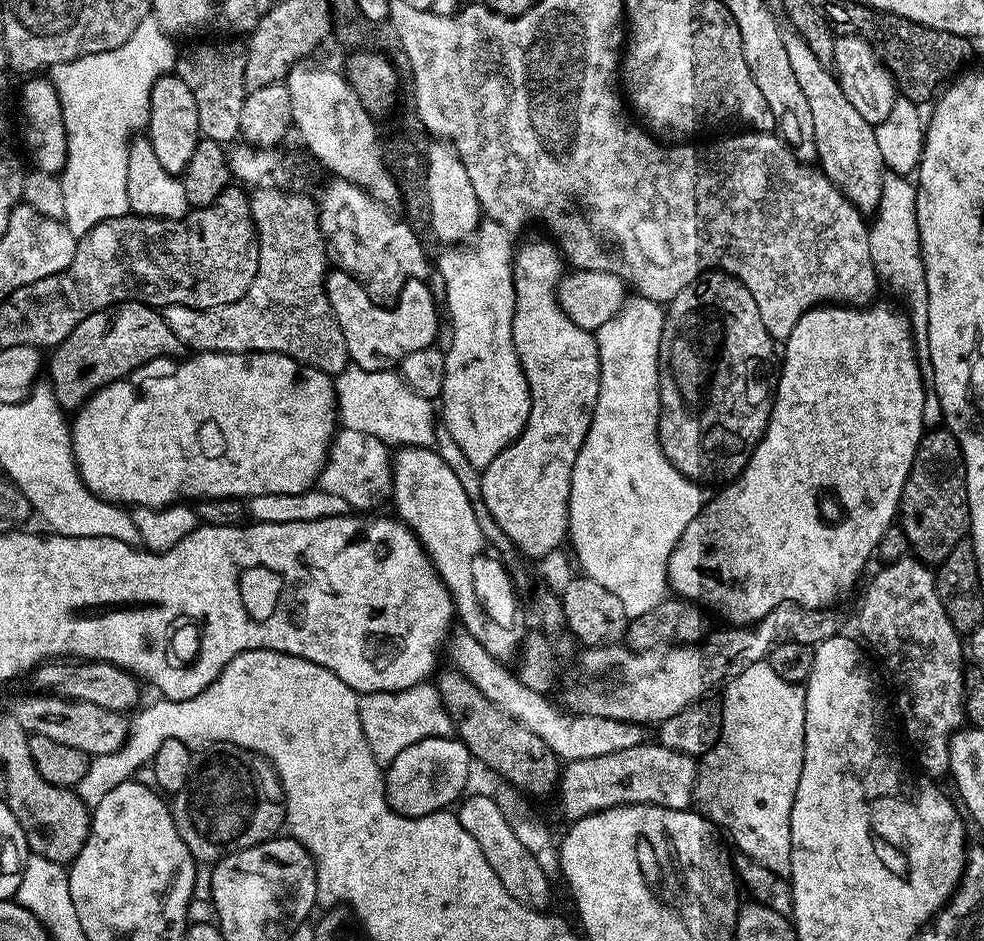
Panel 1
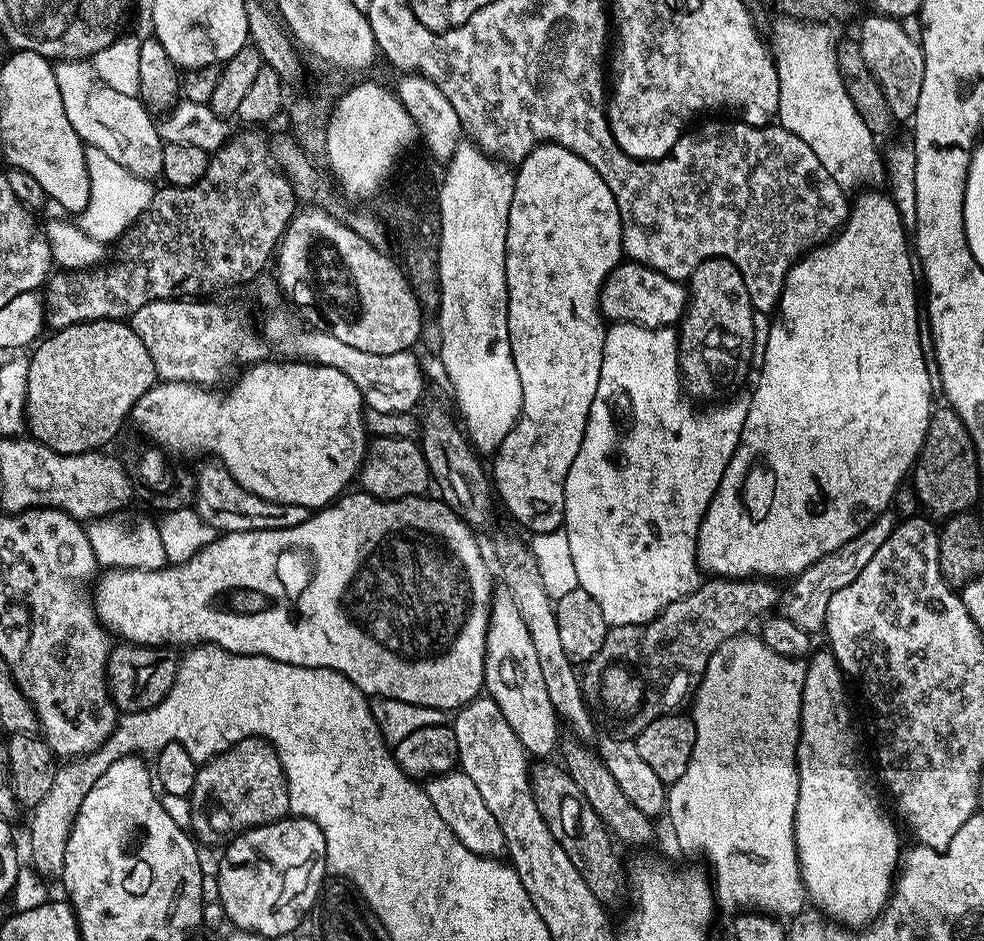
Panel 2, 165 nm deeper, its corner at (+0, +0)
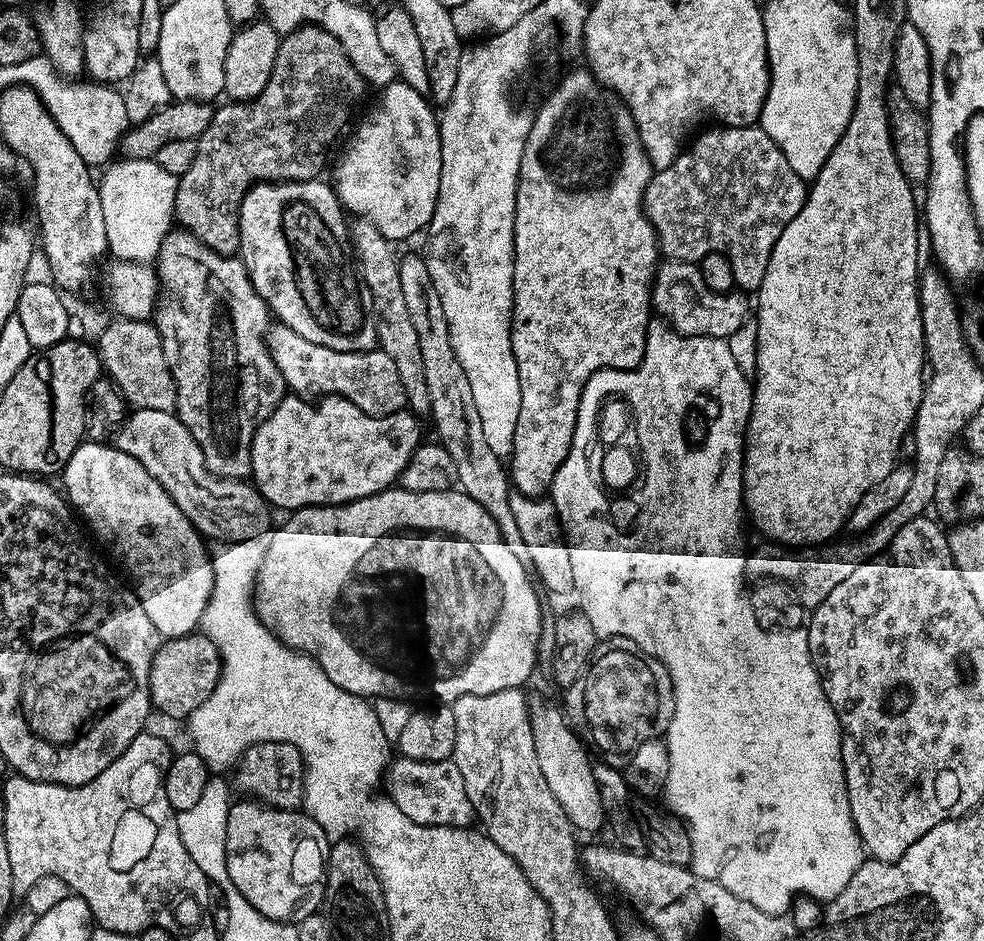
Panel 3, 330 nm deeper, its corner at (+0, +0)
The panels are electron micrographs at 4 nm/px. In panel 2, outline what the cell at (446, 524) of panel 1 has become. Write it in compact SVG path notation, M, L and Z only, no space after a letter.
M506 586L497 587L492 597L492 616L488 619L486 636L483 691L487 699L495 702L498 710L506 714L510 730L518 734L518 740L522 742L529 757L548 758L551 752L557 751L562 739L561 725L554 706L550 706L546 682L542 682L542 666L538 666L538 653L534 650L534 642L530 642L530 630L526 630L526 622L522 622L522 614L518 614L518 606Z

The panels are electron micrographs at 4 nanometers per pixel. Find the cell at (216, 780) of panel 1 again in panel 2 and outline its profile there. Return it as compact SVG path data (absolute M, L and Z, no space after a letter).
M247 736L245 740L235 741L231 748L201 763L196 770L194 790L190 799L192 802L190 832L201 845L227 846L234 837L241 836L248 829L257 828L263 824L273 824L289 815L288 783L284 777L280 756L267 740L262 740L258 736Z

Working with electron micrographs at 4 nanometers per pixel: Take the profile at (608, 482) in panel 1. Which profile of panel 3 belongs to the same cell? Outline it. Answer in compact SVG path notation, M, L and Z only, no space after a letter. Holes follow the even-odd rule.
M659 318L653 319L648 326L647 353L639 357L638 363L635 366L628 366L623 370L619 367L603 368L595 372L586 382L586 386L582 390L580 401L578 402L578 416L576 418L576 425L574 426L572 445L562 462L562 466L558 466L558 470L554 474L554 480L550 489L550 499L554 507L556 507L563 535L566 537L566 543L569 548L570 565L571 569L574 570L575 595L577 597L580 596L579 611L584 612L586 618L590 618L590 626L594 626L597 637L611 638L621 636L622 638L630 638L630 642L634 642L636 647L641 648L649 658L659 662L668 671L668 677L672 683L672 693L674 694L674 714L670 718L670 726L666 733L666 743L668 753L670 754L670 774L668 775L668 781L666 782L662 796L663 799L668 799L666 801L668 811L674 813L688 827L690 846L692 847L692 862L690 865L692 871L710 882L718 882L718 886L726 886L726 890L730 890L730 894L742 898L742 902L750 902L750 906L758 906L758 910L762 910L771 916L779 916L789 911L787 908L791 906L792 899L796 895L809 896L812 900L827 902L838 894L842 894L846 882L850 882L850 878L854 878L854 874L859 870L860 865L864 863L866 849L860 842L860 835L856 833L856 824L852 820L852 811L850 810L850 802L848 801L848 788L844 784L844 763L840 757L840 742L842 739L840 719L837 718L834 706L830 706L830 702L820 685L820 676L816 673L816 667L812 661L810 646L808 645L808 629L807 627L802 627L795 628L789 632L770 632L768 629L758 626L758 618L754 618L752 602L746 595L746 588L744 592L746 569L748 567L748 556L746 555L746 551L744 552L743 528L743 524L746 524L746 513L744 511L744 431L748 428L748 419L750 418L750 410L752 409L752 389L753 385L750 383L750 380L743 376L741 370L735 365L734 358L728 354L727 340L685 338L682 334L678 334L673 330L673 328L668 327L663 320ZM610 394L612 394L614 402L628 402L628 408L636 408L636 432L644 432L644 436L630 438L626 442L632 444L638 450L644 450L644 462L638 462L638 478L634 480L634 484L630 488L626 488L626 490L610 490L606 494L596 494L596 488L588 488L588 440L596 440L596 404L597 402L604 402L604 400L609 400L610 402Z

